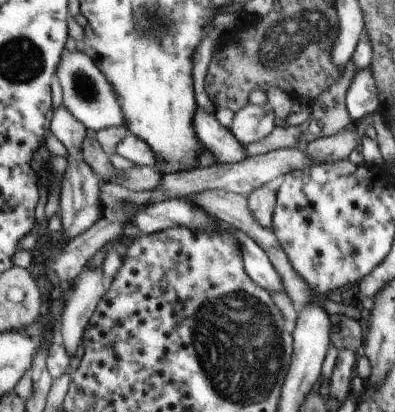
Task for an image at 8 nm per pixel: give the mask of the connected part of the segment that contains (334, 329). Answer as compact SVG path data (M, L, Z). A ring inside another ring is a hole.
M331 315L331 344L338 350L349 349L359 355L364 344L364 338L361 337L362 325L361 322L343 315Z

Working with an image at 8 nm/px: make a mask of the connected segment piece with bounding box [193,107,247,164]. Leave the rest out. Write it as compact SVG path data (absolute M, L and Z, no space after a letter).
M198 107L194 110L193 126L198 142L214 156L217 163L236 163L247 157L244 146L231 131Z

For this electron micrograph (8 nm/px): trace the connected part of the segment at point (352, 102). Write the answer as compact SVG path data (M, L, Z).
M370 66L358 70L353 75L351 83L347 87L344 101L347 112L352 118L352 124L379 108L378 88L374 83Z

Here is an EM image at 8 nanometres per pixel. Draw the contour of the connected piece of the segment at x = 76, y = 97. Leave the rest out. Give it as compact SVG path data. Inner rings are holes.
M79 48L77 52L64 55L55 70L56 79L62 90L63 105L87 130L101 130L108 126L117 126L125 122L123 110L117 102L117 94L109 80L99 70L99 67L85 52Z

